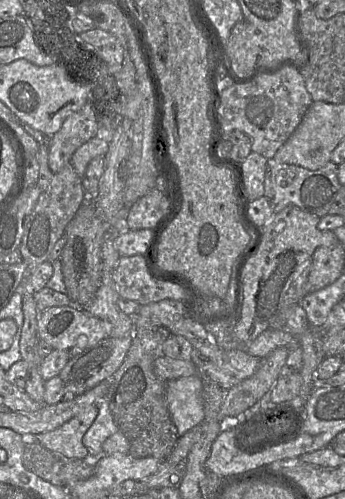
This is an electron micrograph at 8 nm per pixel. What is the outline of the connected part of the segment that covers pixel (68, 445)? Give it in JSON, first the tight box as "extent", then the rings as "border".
{"extent":[37,405,98,460],"border":[[[97,405],[90,406],[59,428],[37,435],[37,442],[69,460],[83,460],[88,455],[83,436],[93,424],[98,412]]]}

